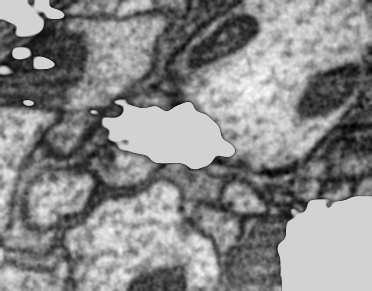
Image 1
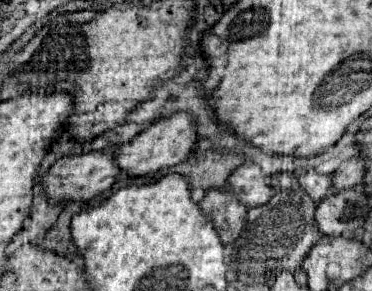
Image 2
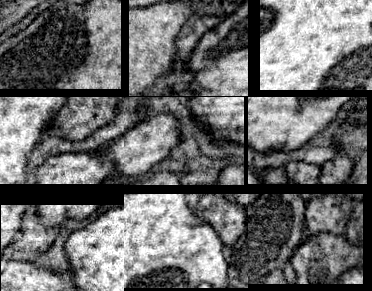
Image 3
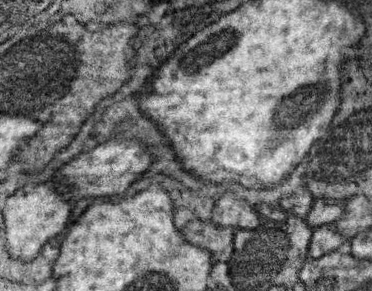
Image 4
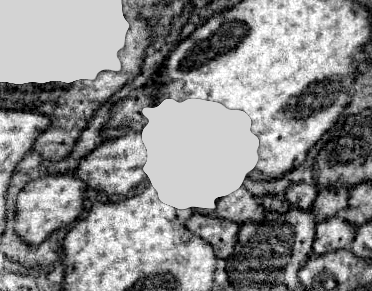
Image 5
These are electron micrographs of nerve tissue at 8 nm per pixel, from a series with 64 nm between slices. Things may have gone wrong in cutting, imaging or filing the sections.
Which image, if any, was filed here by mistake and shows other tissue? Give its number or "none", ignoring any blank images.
none

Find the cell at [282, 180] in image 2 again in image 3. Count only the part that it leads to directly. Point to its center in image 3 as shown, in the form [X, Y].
[278, 178]

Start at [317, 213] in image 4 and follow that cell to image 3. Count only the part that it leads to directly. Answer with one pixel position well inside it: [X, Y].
[337, 169]

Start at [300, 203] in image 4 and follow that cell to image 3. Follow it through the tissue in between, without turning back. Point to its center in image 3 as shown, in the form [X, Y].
[307, 177]

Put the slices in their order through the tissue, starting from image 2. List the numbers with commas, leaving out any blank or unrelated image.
2, 3, 1, 5, 4

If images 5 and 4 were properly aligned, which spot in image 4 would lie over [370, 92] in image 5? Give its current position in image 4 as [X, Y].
[371, 89]

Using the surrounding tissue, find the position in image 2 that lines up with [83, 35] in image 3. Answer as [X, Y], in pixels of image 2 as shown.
[83, 48]

